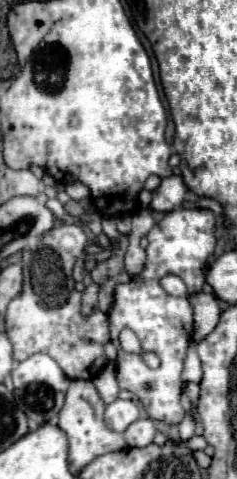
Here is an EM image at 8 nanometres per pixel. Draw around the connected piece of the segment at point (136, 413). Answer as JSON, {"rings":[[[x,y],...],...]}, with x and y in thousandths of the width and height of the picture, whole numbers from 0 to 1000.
{"rings":[[[498,831],[447,848],[439,873],[447,873],[447,889],[464,889],[464,898],[523,902],[557,881],[574,881],[591,873],[591,856],[557,835]]]}

